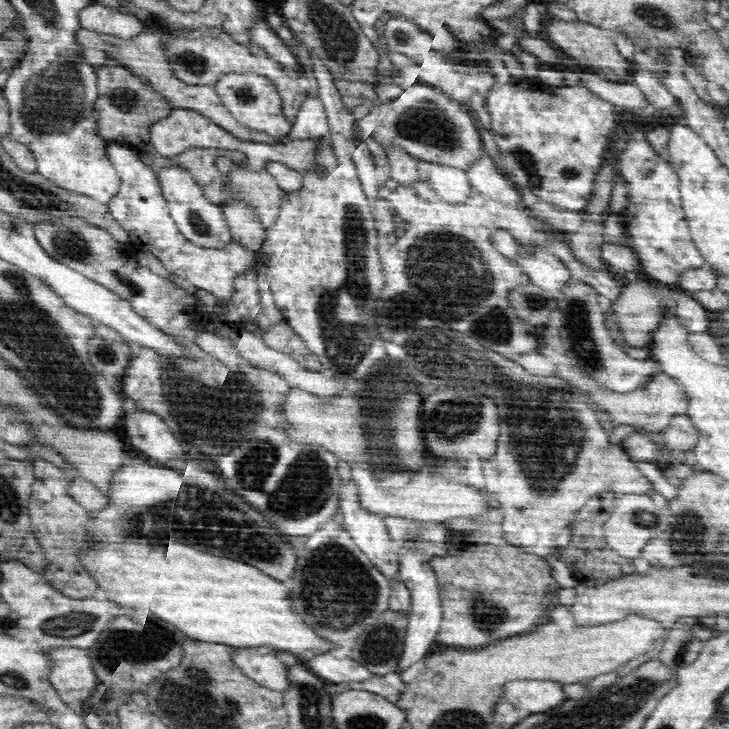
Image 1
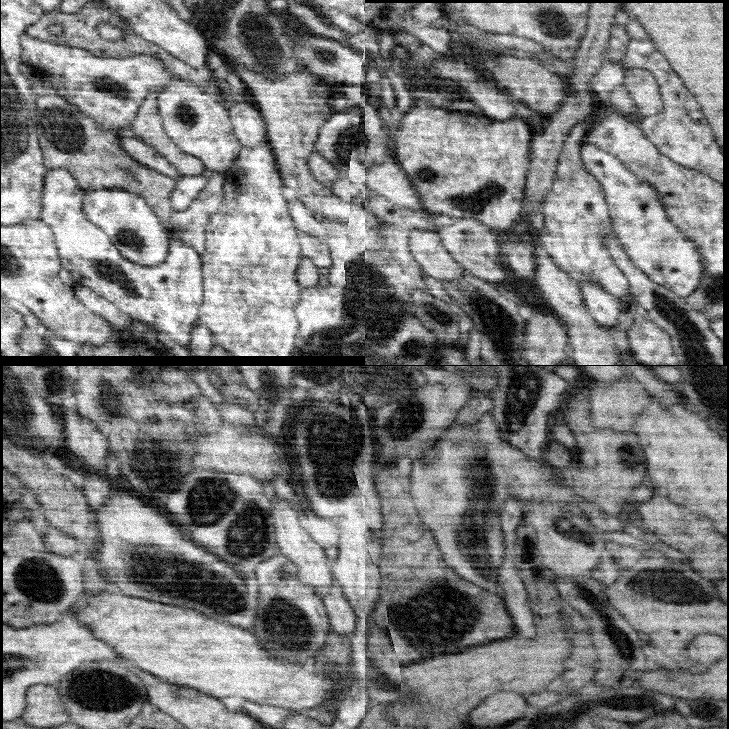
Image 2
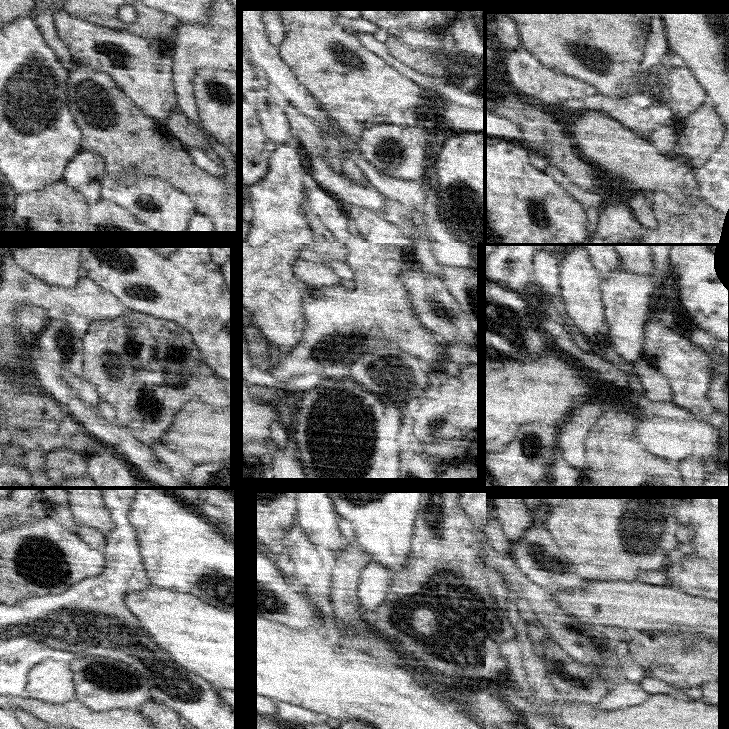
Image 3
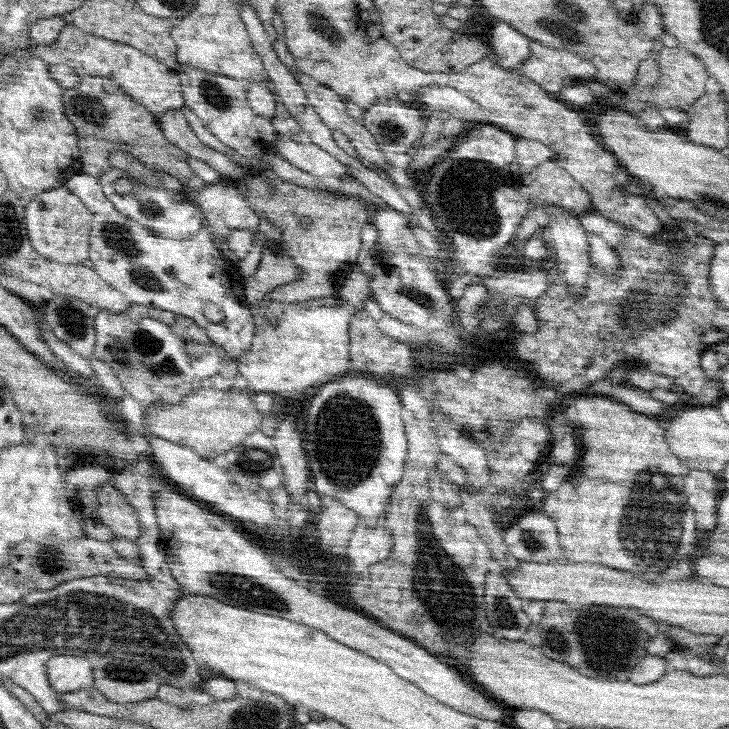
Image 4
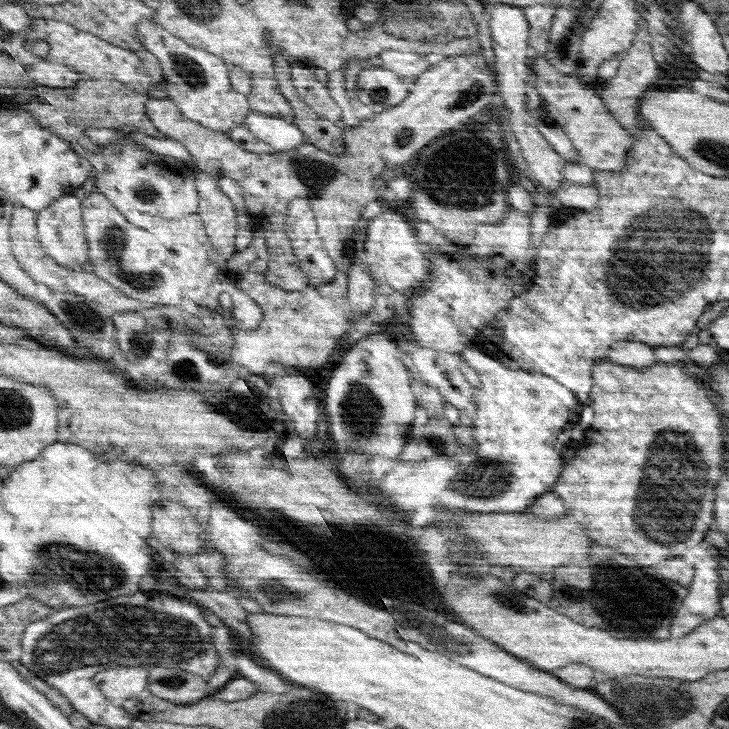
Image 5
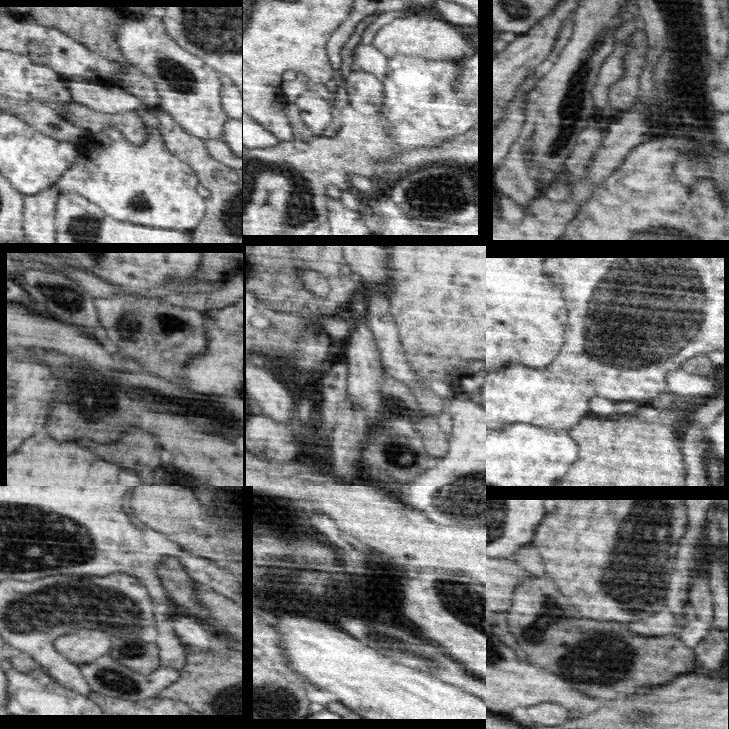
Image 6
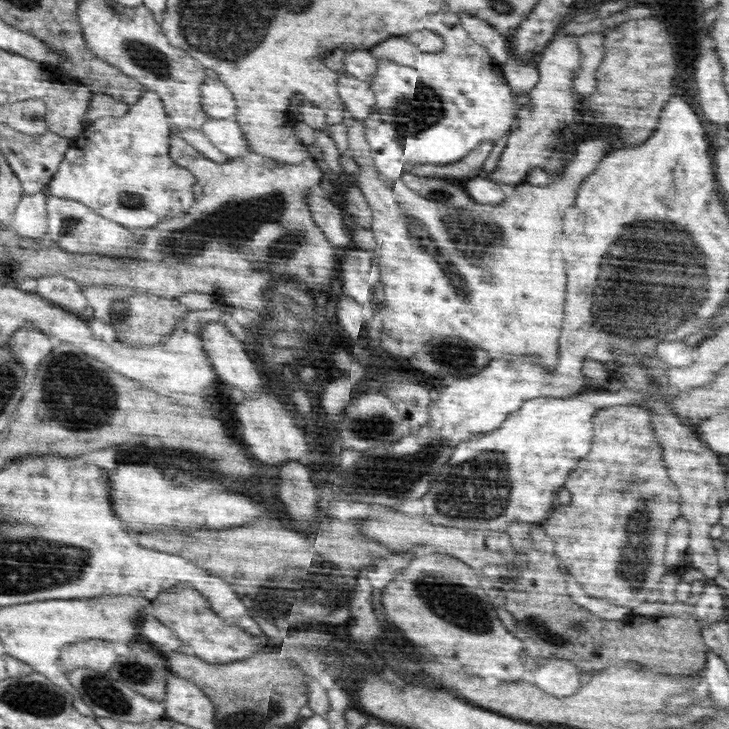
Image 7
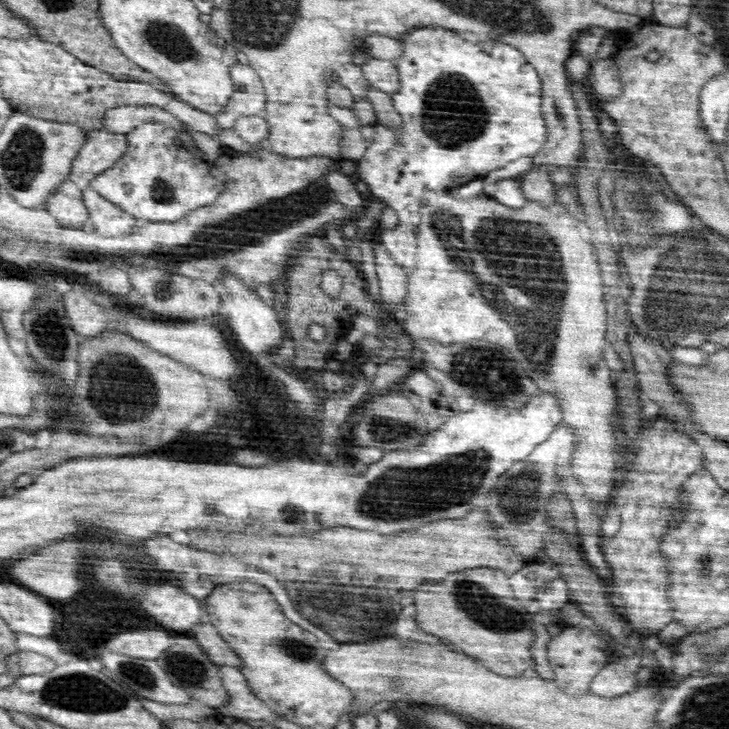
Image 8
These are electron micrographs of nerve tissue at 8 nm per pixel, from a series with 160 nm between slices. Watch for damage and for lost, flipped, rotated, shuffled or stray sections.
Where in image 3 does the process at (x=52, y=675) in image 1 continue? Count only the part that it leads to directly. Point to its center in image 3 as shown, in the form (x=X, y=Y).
(x=53, y=681)

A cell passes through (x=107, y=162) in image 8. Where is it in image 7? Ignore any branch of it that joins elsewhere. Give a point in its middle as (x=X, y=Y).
(x=36, y=160)

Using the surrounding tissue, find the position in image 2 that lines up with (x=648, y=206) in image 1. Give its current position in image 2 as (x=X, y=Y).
(x=573, y=226)

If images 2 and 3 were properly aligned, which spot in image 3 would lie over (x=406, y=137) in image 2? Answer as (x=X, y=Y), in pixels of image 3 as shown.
(x=454, y=170)

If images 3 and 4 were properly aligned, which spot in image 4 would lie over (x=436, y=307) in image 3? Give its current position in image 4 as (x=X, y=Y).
(x=445, y=316)

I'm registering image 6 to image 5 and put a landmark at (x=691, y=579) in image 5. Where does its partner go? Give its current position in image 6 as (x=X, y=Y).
(x=663, y=636)

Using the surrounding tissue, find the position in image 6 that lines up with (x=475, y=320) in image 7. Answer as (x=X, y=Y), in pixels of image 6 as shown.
(x=475, y=332)

